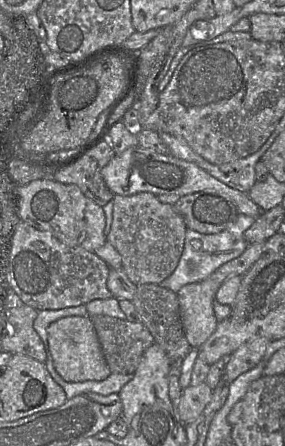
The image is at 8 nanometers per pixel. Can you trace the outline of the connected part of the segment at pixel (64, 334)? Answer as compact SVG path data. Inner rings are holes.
M88 315L62 317L52 322L47 328L47 337L53 365L65 381L102 381L111 374L93 322Z

